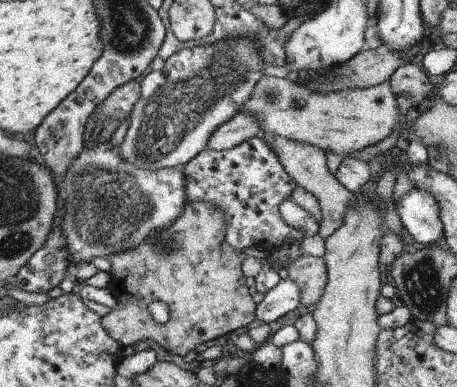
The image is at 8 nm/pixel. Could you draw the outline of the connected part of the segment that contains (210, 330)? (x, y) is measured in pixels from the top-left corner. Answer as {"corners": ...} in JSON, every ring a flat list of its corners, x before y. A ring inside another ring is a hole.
{"corners":[[188,201,182,208,182,214,170,226,144,238,142,244,138,244,136,248,108,256,111,278,108,289,115,298,115,305,108,314,100,317,100,324,109,338,119,346,131,347,140,340,151,338,165,351,183,357,207,340,248,326,255,319,255,304,248,293,245,277,240,271,244,256,242,251,234,250,226,244,222,234,224,226,226,218,222,210,214,208,209,202],[153,301,161,301,168,306,169,318,165,324,155,323,150,318,147,306]]}

